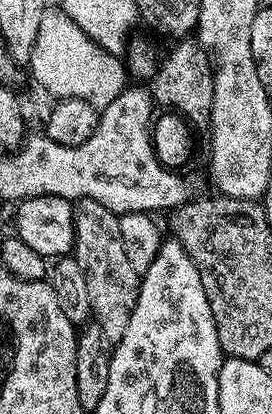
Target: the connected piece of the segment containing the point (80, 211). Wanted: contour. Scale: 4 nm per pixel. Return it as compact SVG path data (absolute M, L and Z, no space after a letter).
M81 197L74 205L71 252L75 254L78 267L82 267L82 275L86 275L86 291L90 295L95 324L102 327L105 342L120 341L136 305L138 275L134 267L130 267L122 247L119 216L94 199Z

